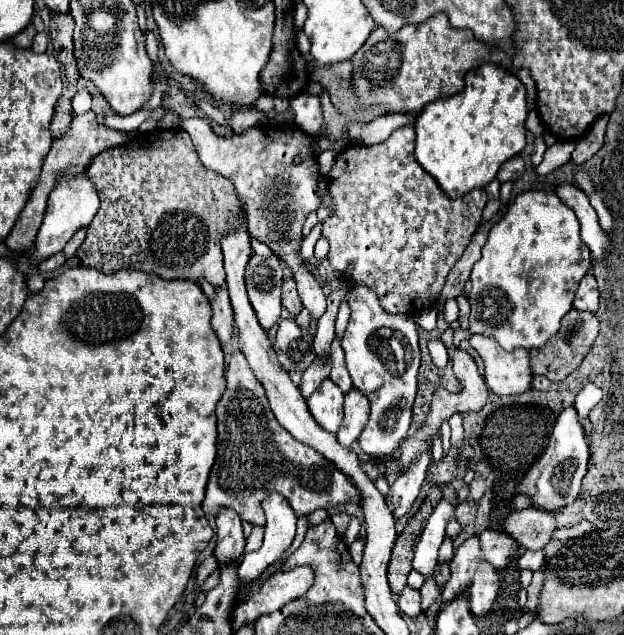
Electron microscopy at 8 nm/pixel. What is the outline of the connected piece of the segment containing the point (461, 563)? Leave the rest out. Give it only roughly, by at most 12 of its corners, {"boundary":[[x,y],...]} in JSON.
{"boundary":[[471,537],[455,551],[443,603],[467,591],[485,615],[501,577]]}

